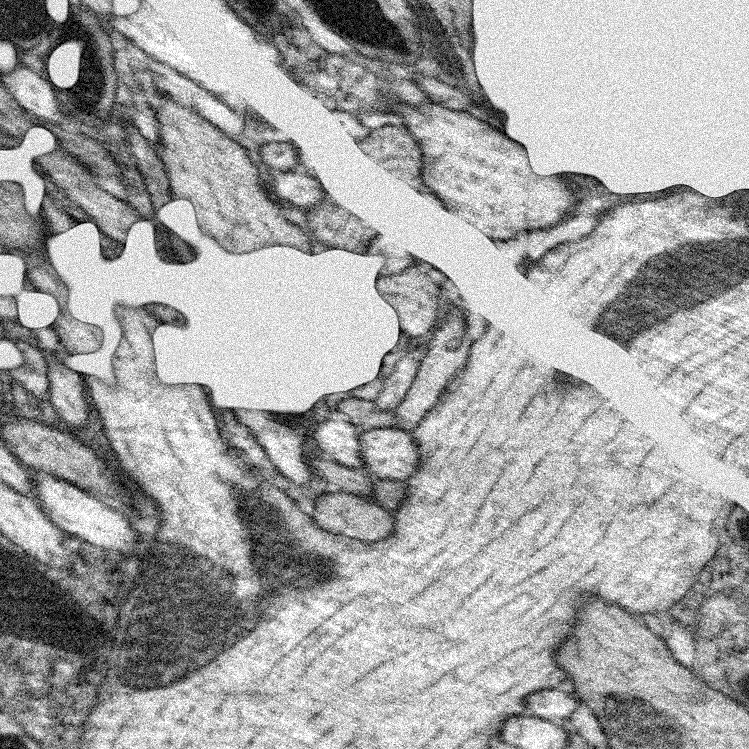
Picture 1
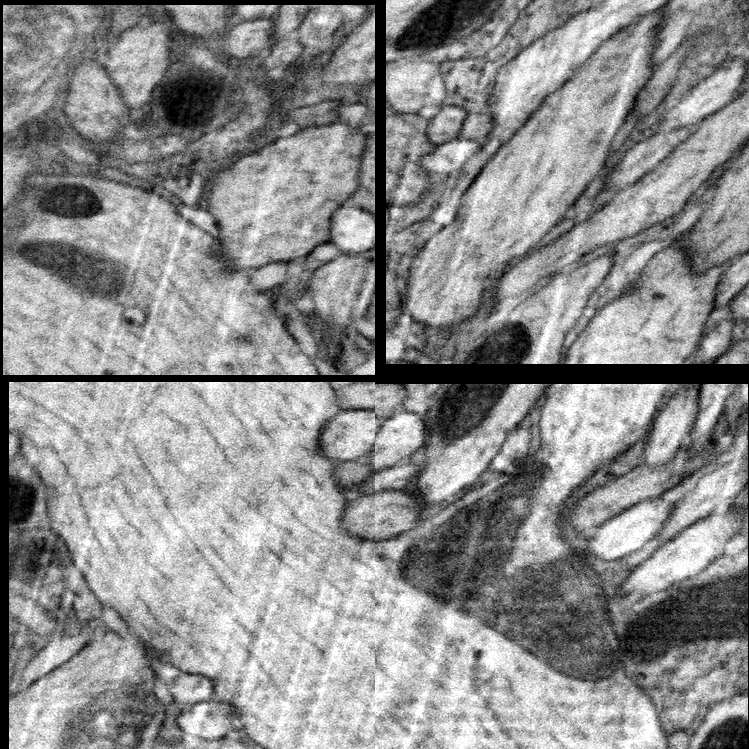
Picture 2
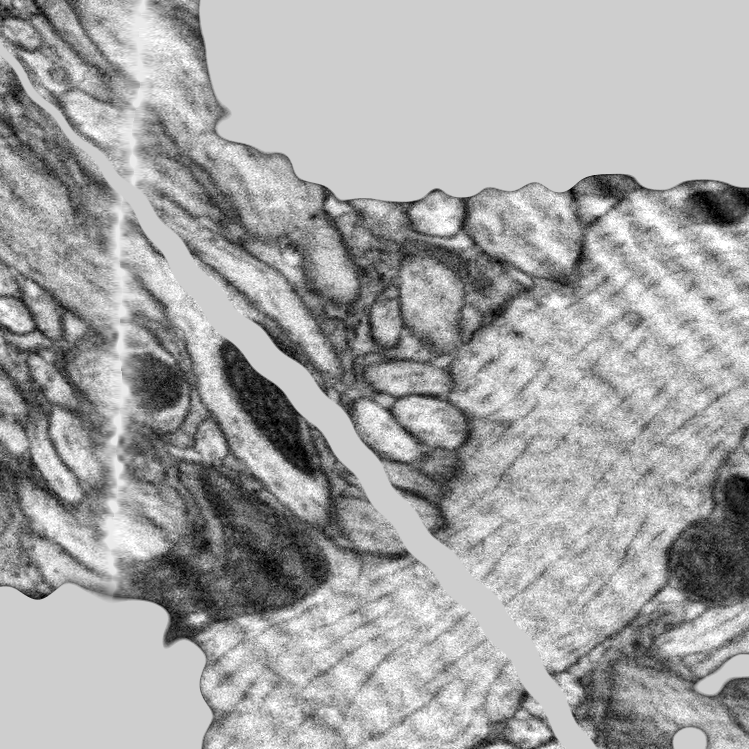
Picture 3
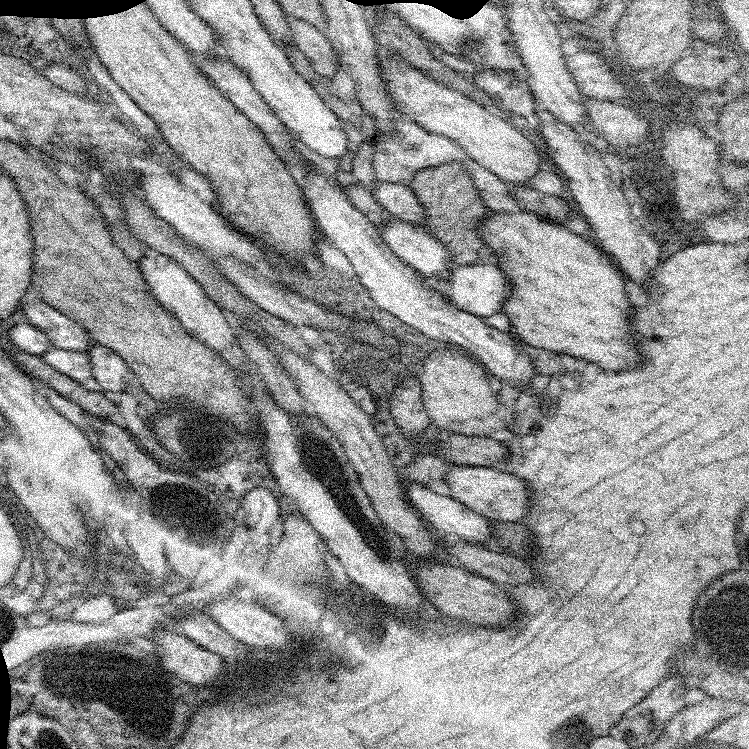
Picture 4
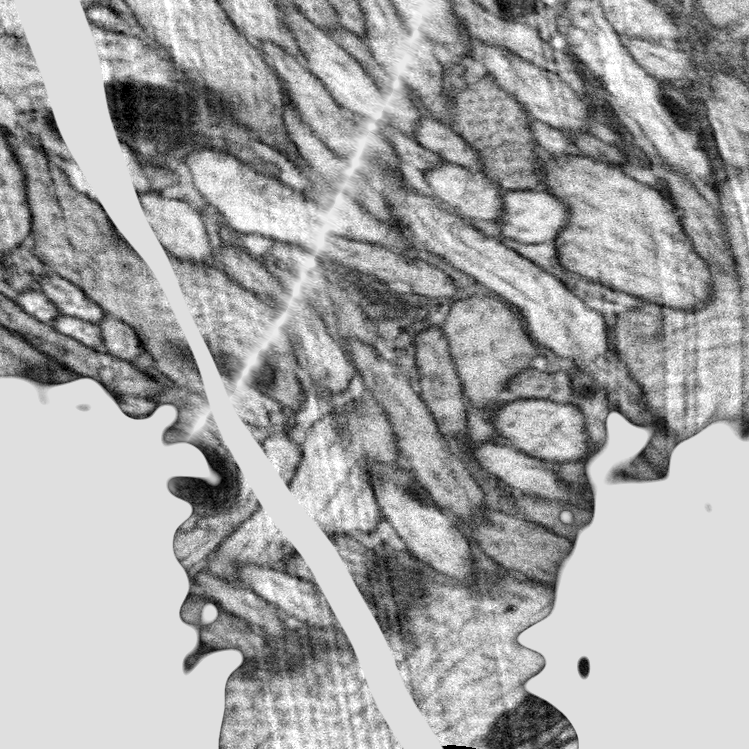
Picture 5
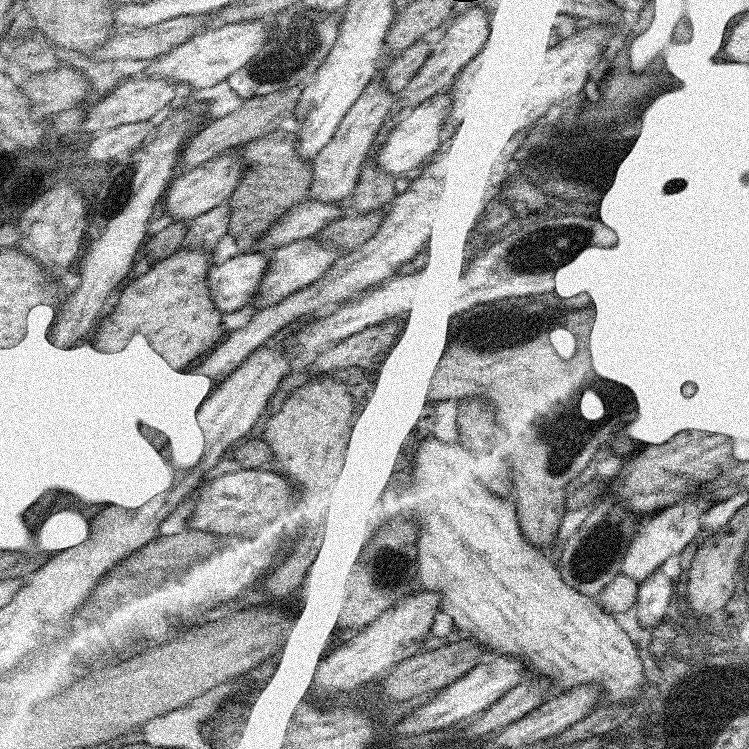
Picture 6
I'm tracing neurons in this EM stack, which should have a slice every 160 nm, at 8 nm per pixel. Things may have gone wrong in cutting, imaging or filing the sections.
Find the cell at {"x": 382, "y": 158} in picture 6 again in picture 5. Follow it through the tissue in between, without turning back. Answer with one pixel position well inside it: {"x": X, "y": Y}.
{"x": 349, "y": 86}

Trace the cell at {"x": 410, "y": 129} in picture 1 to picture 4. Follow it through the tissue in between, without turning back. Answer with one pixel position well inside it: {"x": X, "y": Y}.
{"x": 566, "y": 296}

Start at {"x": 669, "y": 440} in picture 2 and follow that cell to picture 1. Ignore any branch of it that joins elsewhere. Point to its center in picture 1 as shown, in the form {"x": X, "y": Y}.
{"x": 66, "y": 388}

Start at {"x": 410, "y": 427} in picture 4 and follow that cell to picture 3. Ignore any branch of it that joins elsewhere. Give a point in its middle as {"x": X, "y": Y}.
{"x": 385, "y": 323}

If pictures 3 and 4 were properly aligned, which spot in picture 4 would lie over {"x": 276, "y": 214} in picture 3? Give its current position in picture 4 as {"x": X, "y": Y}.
{"x": 300, "y": 287}

